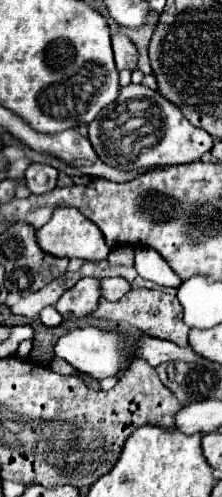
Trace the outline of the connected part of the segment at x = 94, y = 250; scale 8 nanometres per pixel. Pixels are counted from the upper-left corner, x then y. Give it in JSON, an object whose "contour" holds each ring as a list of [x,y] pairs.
{"contour":[[[58,208],[56,214],[50,218],[50,222],[36,232],[36,236],[42,250],[46,250],[52,256],[56,254],[66,258],[82,258],[90,262],[100,262],[100,260],[106,260],[110,254],[110,248],[106,246],[104,236],[100,234],[100,228],[94,222],[90,222],[84,214],[80,214],[76,208]]]}

